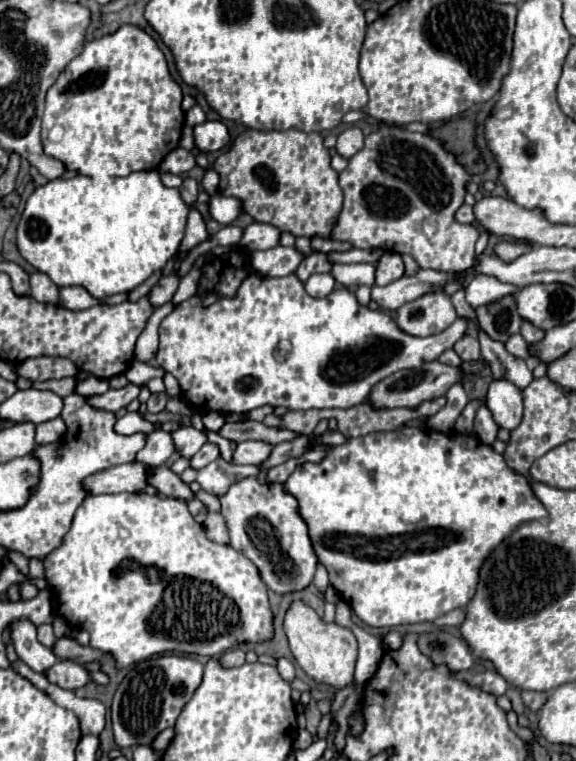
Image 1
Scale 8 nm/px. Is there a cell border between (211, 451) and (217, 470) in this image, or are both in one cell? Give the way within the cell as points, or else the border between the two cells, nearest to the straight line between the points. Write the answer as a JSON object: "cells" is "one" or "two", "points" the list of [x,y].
{"cells":"two","points":[[190,466],[197,470],[203,469],[206,465],[212,463],[212,461],[215,461],[217,458],[221,458]]}

